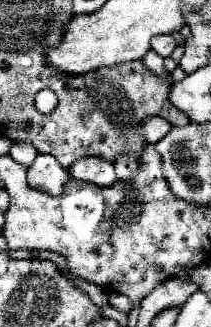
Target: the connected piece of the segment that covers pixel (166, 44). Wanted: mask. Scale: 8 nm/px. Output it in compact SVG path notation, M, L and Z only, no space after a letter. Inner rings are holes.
M156 35L152 39L152 49L160 55L160 57L170 57L170 53L174 51L176 41L172 35Z

